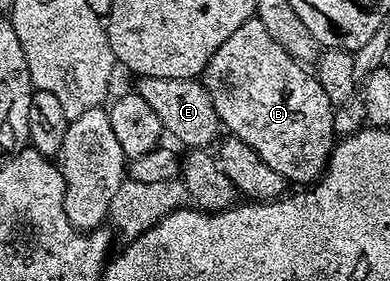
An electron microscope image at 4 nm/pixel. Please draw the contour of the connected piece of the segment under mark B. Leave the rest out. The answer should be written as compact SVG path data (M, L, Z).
M257 18L247 20L241 26L237 26L237 30L233 30L233 34L229 34L229 38L225 38L225 42L221 42L221 46L217 46L217 54L213 54L213 58L209 58L207 68L204 70L201 83L207 87L208 92L213 98L213 106L219 115L219 123L230 135L241 138L250 148L257 150L257 154L261 154L261 158L270 168L277 170L277 174L281 174L284 181L295 183L295 186L307 186L319 179L327 168L327 159L331 157L331 150L337 143L337 135L334 132L334 112L335 108L329 102L329 97L325 95L325 90L321 90L321 82L313 75L304 65L298 64L289 54L285 54L285 50L281 50L281 46L277 42L273 42L273 38L269 35L265 26L261 26L261 22Z

